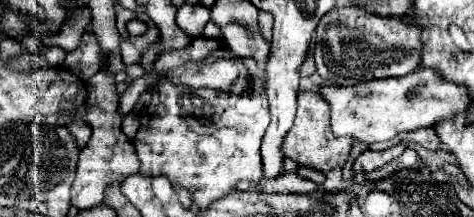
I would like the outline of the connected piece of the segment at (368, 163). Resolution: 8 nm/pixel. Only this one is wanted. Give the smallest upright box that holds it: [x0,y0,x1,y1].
[353,142,405,174]

